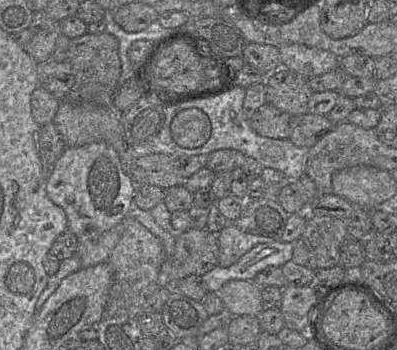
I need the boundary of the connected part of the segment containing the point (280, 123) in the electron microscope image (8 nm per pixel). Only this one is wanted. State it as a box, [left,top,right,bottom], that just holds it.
[249,103,292,139]

